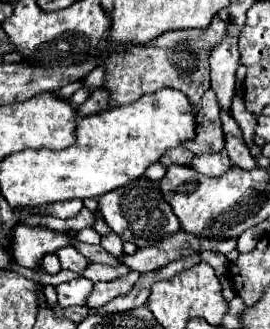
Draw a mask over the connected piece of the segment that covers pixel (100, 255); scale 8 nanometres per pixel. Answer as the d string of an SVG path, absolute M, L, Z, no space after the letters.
M73 242L73 246L83 254L87 256L91 262L101 262L101 264L109 264L113 268L117 268L121 262L117 260L117 256L109 254L103 246L95 246L95 244L81 244L81 242Z

